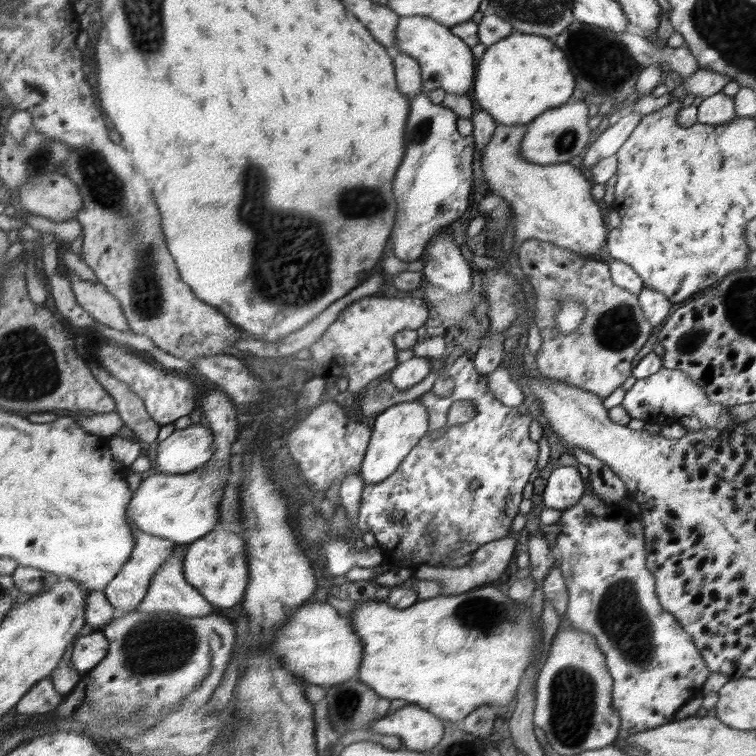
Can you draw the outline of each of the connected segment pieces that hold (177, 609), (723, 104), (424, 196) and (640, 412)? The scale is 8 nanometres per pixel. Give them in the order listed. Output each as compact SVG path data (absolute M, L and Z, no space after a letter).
M175 549L171 555L160 565L150 581L147 593L137 606L140 612L164 611L178 613L184 617L207 617L214 613L214 605L210 604L194 586L185 579L183 571L183 558L180 550Z
M725 93L713 94L697 106L697 124L720 125L735 120L733 97Z
M427 93L416 95L411 101L405 122L404 156L392 184L398 212L389 236L394 256L404 262L419 260L431 238L448 229L468 208L475 140L472 135L462 136L457 131L458 117L442 103L433 103Z
M662 367L658 372L648 378L637 380L626 391L621 405L631 418L644 420L647 425L650 422L666 424L681 424L688 432L714 428L716 430L736 430L740 420L731 418L729 408L708 400L704 387L692 382L680 370L670 370Z

